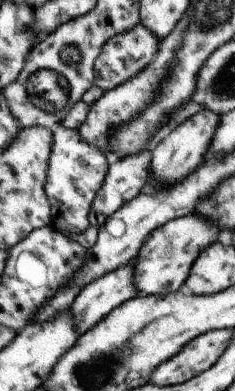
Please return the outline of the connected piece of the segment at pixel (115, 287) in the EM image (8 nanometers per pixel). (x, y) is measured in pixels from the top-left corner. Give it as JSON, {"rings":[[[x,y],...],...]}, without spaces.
{"rings":[[[133,260],[89,282],[69,306],[73,329],[79,337],[111,310],[137,296],[133,285]]]}

